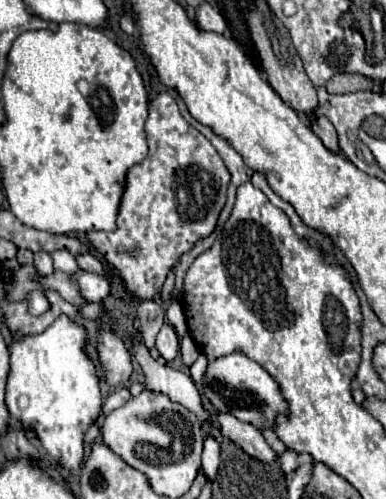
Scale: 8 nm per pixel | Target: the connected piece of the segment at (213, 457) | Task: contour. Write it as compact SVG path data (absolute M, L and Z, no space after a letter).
M212 436L204 438L204 452L202 452L202 470L208 482L214 480L220 464L220 446Z

